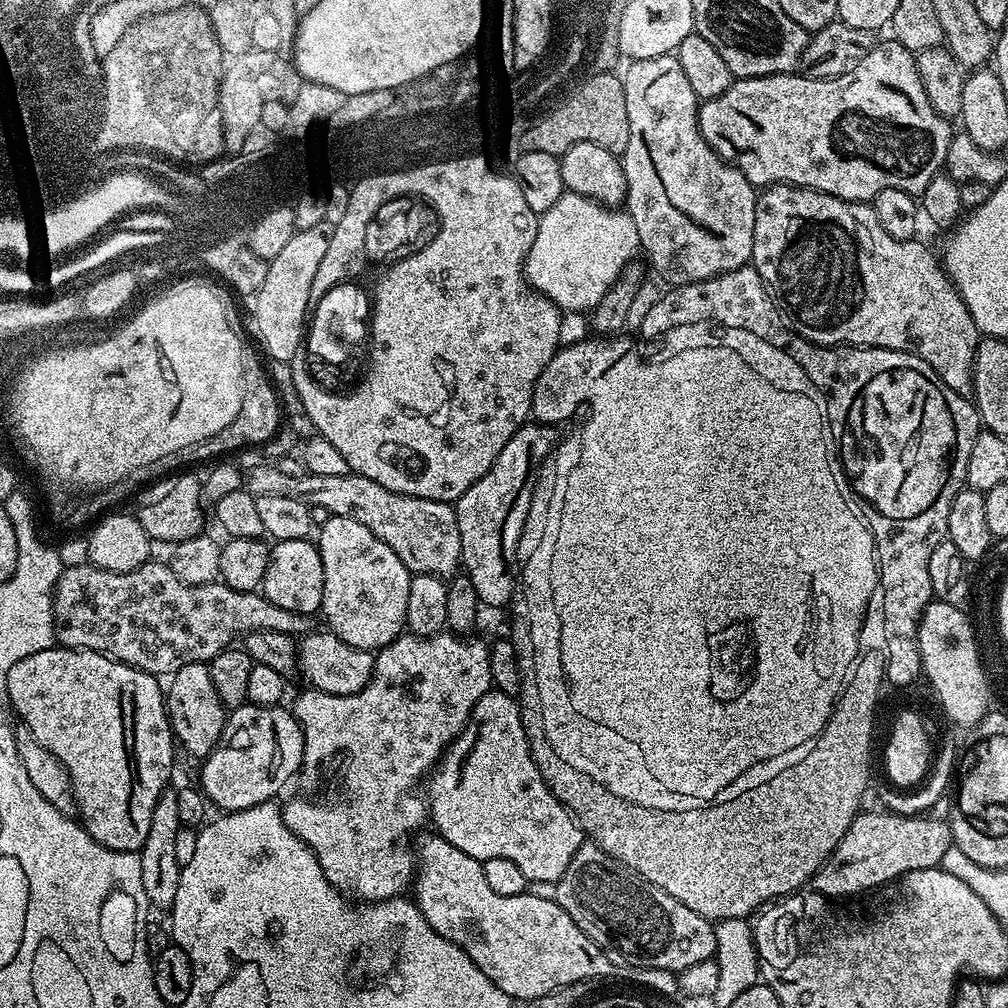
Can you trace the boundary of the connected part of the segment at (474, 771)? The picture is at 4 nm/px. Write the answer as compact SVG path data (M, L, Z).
M490 690L476 703L474 710L468 715L468 723L464 725L459 736L449 744L447 752L441 756L440 763L436 765L431 773L427 784L431 823L432 820L436 823L435 831L443 836L446 842L450 842L450 846L458 846L458 850L470 854L470 858L481 862L490 858L510 858L510 862L514 862L518 866L518 870L522 870L522 874L526 874L529 882L555 884L562 878L562 874L566 874L566 866L570 866L570 858L574 858L574 854L580 849L581 844L585 843L584 829L580 827L576 817L548 789L548 783L544 781L536 765L536 758L531 756L531 750L527 744L526 730L523 729L523 722L520 717L519 703L502 691Z

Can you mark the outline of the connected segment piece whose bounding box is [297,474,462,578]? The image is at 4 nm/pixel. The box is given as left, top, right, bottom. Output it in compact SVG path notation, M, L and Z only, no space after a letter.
M305 474L301 476L297 497L309 498L308 496L320 496L319 507L331 515L354 518L354 522L362 522L362 526L366 526L370 534L386 542L386 546L390 546L390 550L394 550L394 554L402 558L402 562L413 574L451 578L457 575L461 567L462 542L458 538L458 518L452 504L398 494L394 490L386 490L386 486L378 486L378 482L370 482L370 478L355 474Z

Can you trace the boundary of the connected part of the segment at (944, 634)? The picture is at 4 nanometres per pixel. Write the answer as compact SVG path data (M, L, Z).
M933 599L926 606L920 619L920 662L923 675L928 676L944 712L959 726L971 724L980 716L984 708L984 679L979 664L976 663L976 651L972 646L972 636L968 631L970 616L963 607L947 604Z

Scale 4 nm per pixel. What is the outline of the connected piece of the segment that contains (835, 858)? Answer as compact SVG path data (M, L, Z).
M867 810L861 811L854 818L854 822L850 822L850 826L846 830L846 834L842 839L839 840L836 844L836 849L833 850L831 856L824 861L822 867L818 869L816 875L812 877L810 884L813 889L821 896L825 898L831 898L831 896L852 896L855 897L857 894L855 892L860 892L863 888L865 890L876 890L879 889L882 885L885 885L887 882L895 881L897 878L903 877L907 872L917 872L923 868L935 868L940 863L942 854L946 854L946 850L950 847L953 847L952 842L952 826L951 823L944 823L942 821L932 821L929 820L927 815L896 815L896 813L889 810L879 810L880 812L867 812Z

